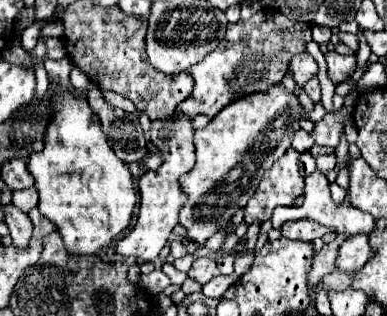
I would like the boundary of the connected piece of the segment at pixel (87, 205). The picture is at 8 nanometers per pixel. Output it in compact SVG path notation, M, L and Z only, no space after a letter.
M49 84L49 92L53 114L45 130L45 146L27 162L39 192L37 208L57 226L69 252L95 254L129 226L137 202L133 178L127 164L115 156L87 98L73 96L59 84Z

